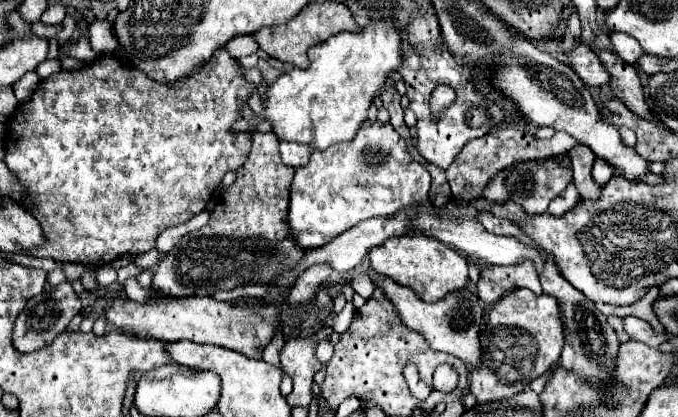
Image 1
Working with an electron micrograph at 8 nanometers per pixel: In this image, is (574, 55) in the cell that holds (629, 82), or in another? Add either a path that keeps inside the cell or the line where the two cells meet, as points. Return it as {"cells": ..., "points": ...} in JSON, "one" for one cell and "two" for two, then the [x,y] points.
{"cells":"two","points":[[594,49],[594,51],[597,52],[598,55],[600,55],[603,64],[605,64],[607,70],[609,71],[609,74],[611,75],[609,85]]}

